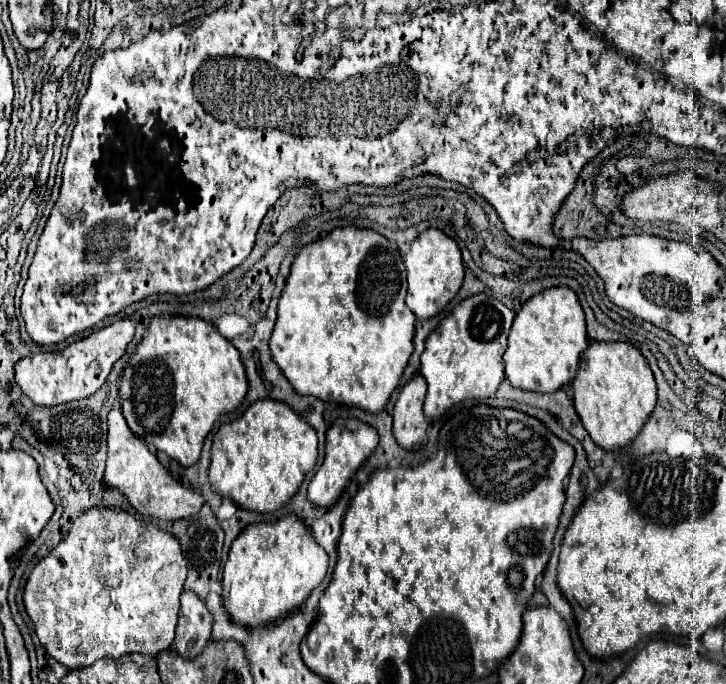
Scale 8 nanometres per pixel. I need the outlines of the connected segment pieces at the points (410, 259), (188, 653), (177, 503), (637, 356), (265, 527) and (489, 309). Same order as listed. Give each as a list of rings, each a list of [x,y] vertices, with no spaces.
[[[428,228],[420,232],[420,236],[412,242],[410,252],[404,256],[404,264],[408,272],[406,306],[420,320],[428,320],[438,312],[442,312],[446,304],[458,294],[464,282],[464,264],[462,264],[460,248],[452,238],[448,238],[438,228]]]
[[[184,590],[180,596],[176,636],[170,650],[182,658],[198,656],[210,642],[210,628],[212,620],[204,602],[194,592]]]
[[[120,404],[114,406],[108,414],[108,462],[104,480],[112,488],[118,488],[140,514],[154,516],[160,520],[178,520],[194,516],[204,504],[202,494],[176,482],[158,462],[158,458],[148,450],[148,446],[128,428]]]
[[[592,342],[582,354],[572,390],[574,406],[584,428],[604,450],[616,450],[630,444],[656,406],[654,374],[640,350],[626,342]]]
[[[296,514],[270,524],[250,524],[232,542],[222,578],[222,608],[230,620],[254,628],[274,624],[300,608],[310,592],[324,580],[328,554],[316,544]]]
[[[476,294],[462,300],[450,316],[428,336],[426,350],[420,358],[420,374],[428,382],[424,412],[428,418],[440,418],[448,408],[466,398],[490,398],[504,380],[502,354],[514,320],[514,310],[506,308],[498,298]]]

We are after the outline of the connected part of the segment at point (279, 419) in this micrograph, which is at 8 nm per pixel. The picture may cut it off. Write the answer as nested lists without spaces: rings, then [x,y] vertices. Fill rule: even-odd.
[[[266,398],[254,402],[238,420],[218,428],[208,478],[212,490],[228,496],[236,506],[254,512],[276,512],[298,492],[316,460],[318,438],[314,428],[288,404]]]

